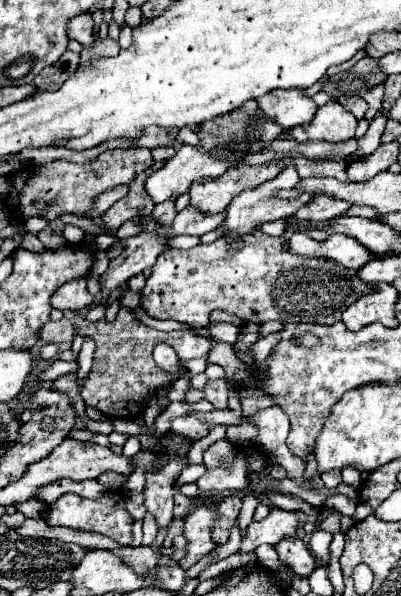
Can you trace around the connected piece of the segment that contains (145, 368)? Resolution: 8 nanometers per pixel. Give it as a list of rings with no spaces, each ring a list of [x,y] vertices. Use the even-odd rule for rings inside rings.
[[[120,309],[114,321],[86,321],[82,317],[76,317],[74,321],[62,319],[62,321],[48,321],[40,327],[38,337],[46,343],[72,342],[75,335],[92,337],[96,341],[96,353],[94,353],[94,367],[88,375],[88,379],[82,383],[82,399],[86,405],[100,409],[108,417],[126,417],[134,419],[138,413],[142,413],[144,397],[150,391],[156,391],[160,385],[170,383],[172,379],[156,367],[152,359],[152,349],[158,343],[168,339],[168,333],[150,328],[136,319],[130,309]]]

